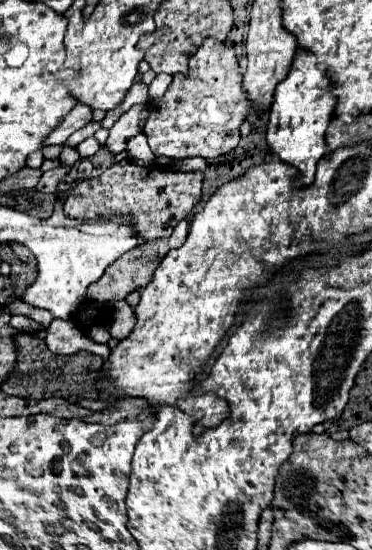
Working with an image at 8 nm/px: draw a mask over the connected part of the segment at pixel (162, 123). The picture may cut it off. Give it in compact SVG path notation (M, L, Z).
M206 38L202 46L196 50L196 54L190 58L188 74L174 76L166 94L162 98L148 102L146 108L148 108L148 120L144 126L144 134L156 156L168 156L168 158L202 156L206 160L214 160L238 146L240 126L246 120L248 112L254 108L254 104L248 100L248 94L242 86L242 72L240 72L234 46L226 46L224 42L218 42L216 38Z

